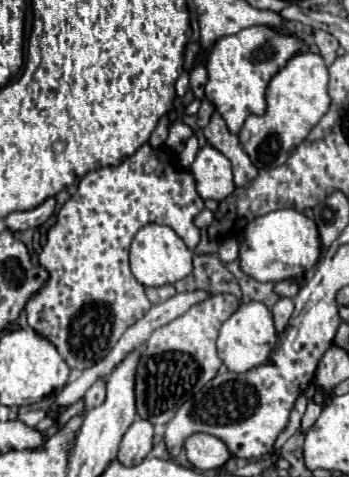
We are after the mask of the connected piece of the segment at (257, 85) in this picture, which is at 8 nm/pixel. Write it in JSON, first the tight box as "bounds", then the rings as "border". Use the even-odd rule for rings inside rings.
{"bounds":[205,27,301,133],"border":[[[247,27],[235,35],[217,39],[213,51],[207,57],[209,81],[205,85],[205,97],[227,121],[231,133],[239,133],[247,115],[265,113],[265,89],[269,79],[301,49],[297,37],[283,37],[269,27]]]}

